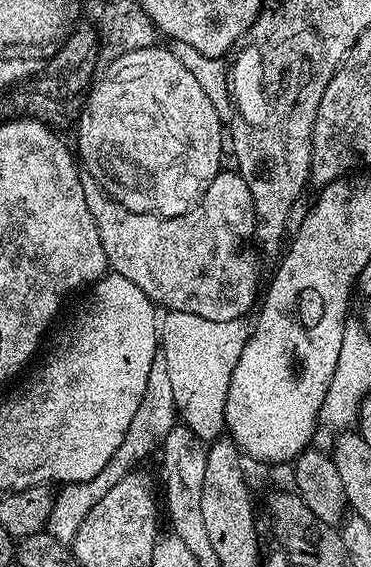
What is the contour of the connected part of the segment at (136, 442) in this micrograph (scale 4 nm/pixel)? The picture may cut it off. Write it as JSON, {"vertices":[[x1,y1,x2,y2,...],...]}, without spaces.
{"vertices":[[158,349,151,361,151,373,147,373,147,389,143,393,143,401,139,401,139,409,131,421,131,429,127,429,127,437,123,437,123,445,119,445,119,449,115,451,115,457,107,461,107,465,103,467,103,473,95,473,91,481,66,483,60,488,59,494,53,500,53,512,47,528,49,534,60,543,72,544,87,513,91,513,91,509,95,509,95,505,103,501,103,496,114,485,119,485,119,481,123,481,123,477,138,466,137,459,143,458,148,451,156,452,160,448,161,440,165,439,171,428,178,426,178,423,179,416,174,390,171,389,170,374,167,370,166,354]]}

